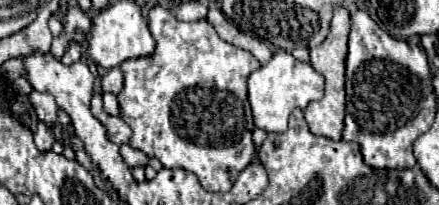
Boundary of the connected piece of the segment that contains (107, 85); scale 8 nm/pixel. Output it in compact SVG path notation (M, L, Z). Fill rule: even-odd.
M116 66L112 68L104 78L102 78L102 92L112 92L112 94L118 94L124 86L124 74L122 70Z

